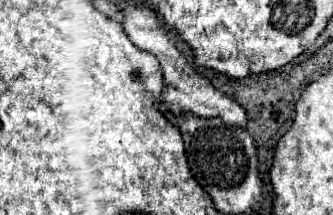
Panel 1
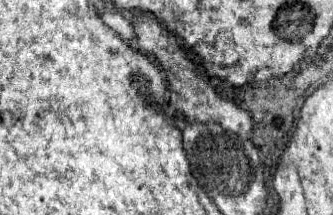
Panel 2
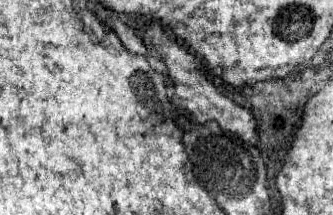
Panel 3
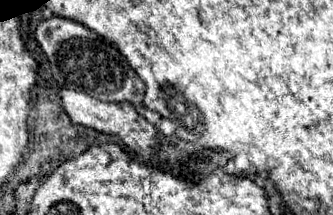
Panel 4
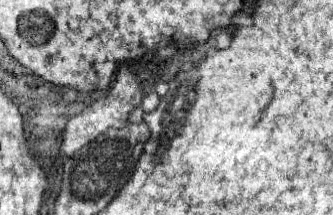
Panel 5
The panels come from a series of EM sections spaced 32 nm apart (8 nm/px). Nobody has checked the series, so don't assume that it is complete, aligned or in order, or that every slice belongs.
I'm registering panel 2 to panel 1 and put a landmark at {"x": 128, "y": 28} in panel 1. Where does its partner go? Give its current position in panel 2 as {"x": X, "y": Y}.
{"x": 129, "y": 34}

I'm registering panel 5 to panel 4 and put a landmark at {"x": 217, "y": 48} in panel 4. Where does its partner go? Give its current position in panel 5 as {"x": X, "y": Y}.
{"x": 229, "y": 152}

